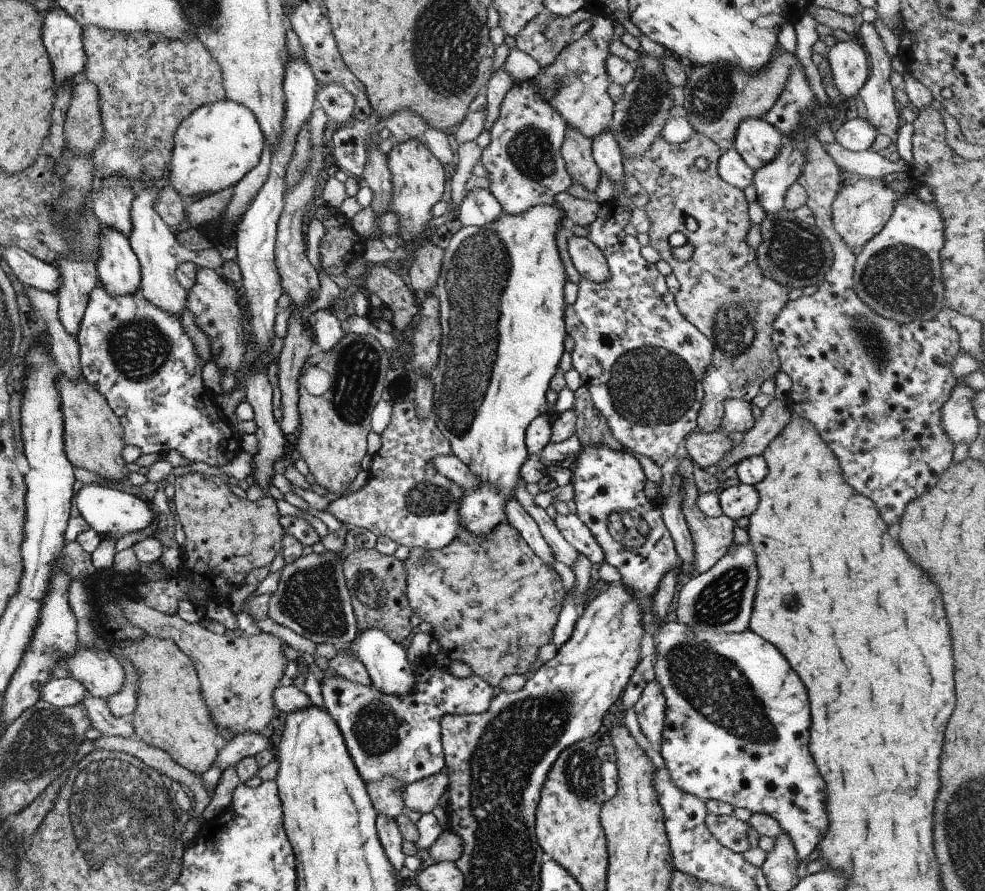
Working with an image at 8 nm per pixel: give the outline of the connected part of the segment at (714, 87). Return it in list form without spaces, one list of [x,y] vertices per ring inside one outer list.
[[[778,46],[768,65],[758,73],[750,75],[737,65],[715,61],[708,65],[690,66],[685,84],[682,86],[685,118],[693,130],[710,138],[723,151],[732,147],[735,129],[744,118],[763,116],[777,100],[788,79],[796,56]]]

